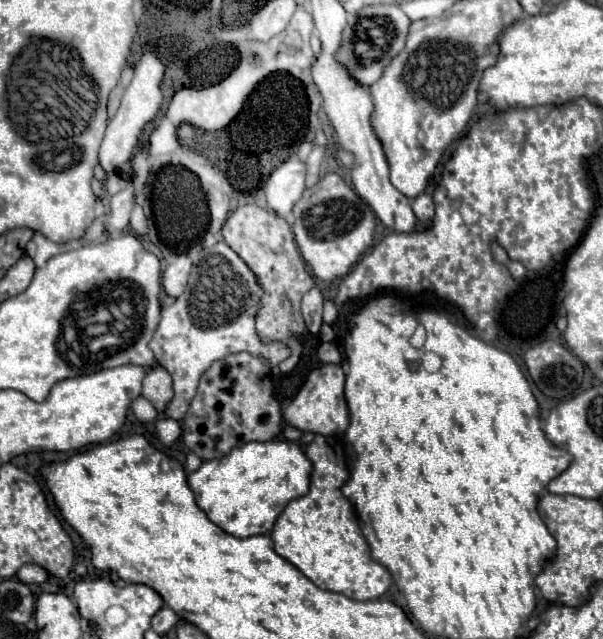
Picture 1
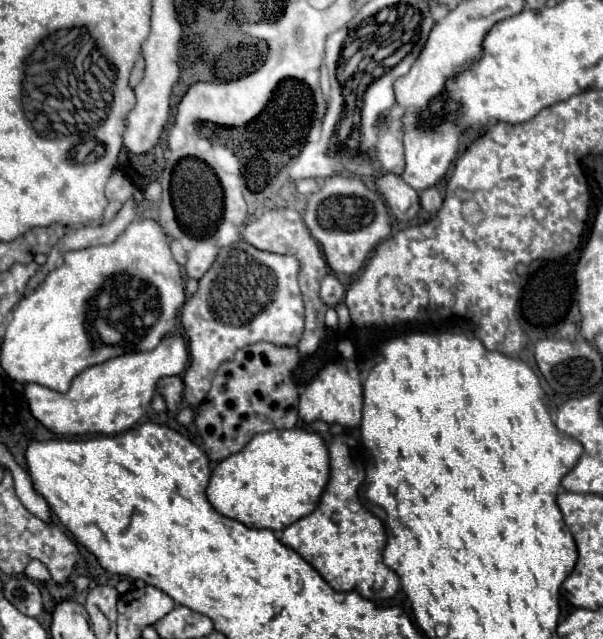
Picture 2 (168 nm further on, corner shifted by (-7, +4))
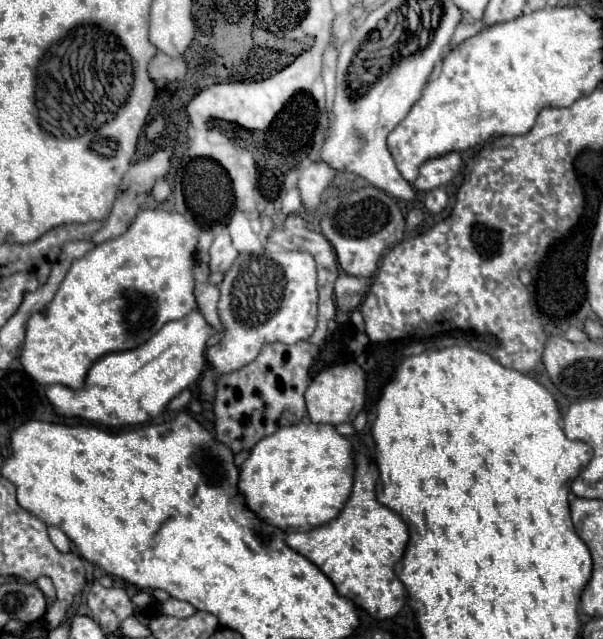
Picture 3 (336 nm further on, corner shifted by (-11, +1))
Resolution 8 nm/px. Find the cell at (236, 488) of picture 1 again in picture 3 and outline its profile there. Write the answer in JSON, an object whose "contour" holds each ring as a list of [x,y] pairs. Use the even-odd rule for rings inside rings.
{"contour":[[[304,417],[296,425],[280,427],[274,435],[260,439],[250,457],[240,467],[238,491],[244,497],[246,509],[256,513],[262,521],[282,529],[284,533],[292,531],[310,531],[318,525],[332,521],[344,507],[350,489],[352,489],[352,445],[346,437],[338,435],[332,425],[316,425],[308,417]]]}

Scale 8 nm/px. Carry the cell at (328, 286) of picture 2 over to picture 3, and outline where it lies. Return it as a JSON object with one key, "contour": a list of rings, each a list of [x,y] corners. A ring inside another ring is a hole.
{"contour":[[[340,275],[334,283],[334,299],[340,311],[350,313],[356,309],[366,295],[366,283],[360,281],[360,277],[352,275]]]}

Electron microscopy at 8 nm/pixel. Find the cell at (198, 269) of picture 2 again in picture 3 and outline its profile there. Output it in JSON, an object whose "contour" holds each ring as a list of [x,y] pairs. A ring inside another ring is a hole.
{"contour":[[[218,225],[213,228],[214,240],[210,245],[210,273],[224,273],[234,263],[238,251],[232,247],[230,235],[225,227]]]}

